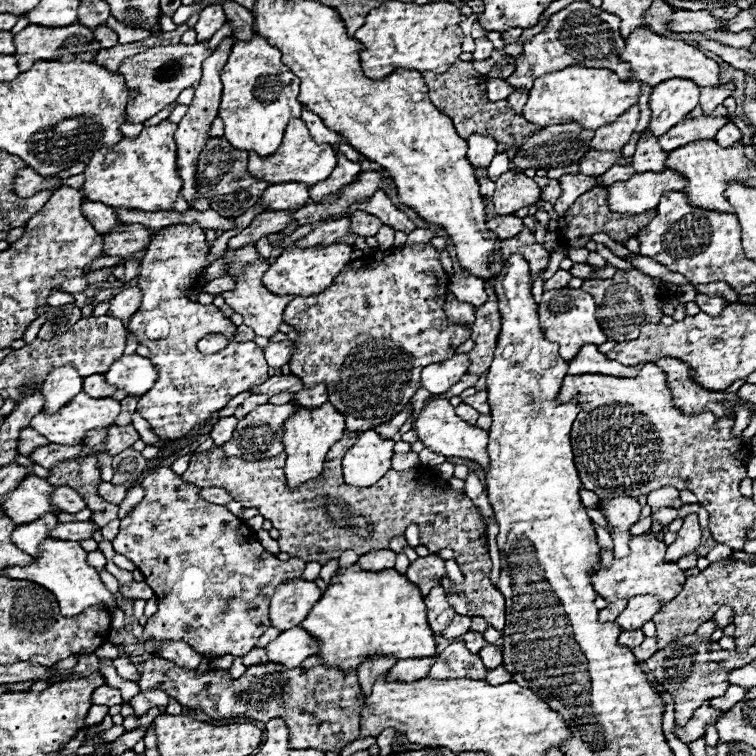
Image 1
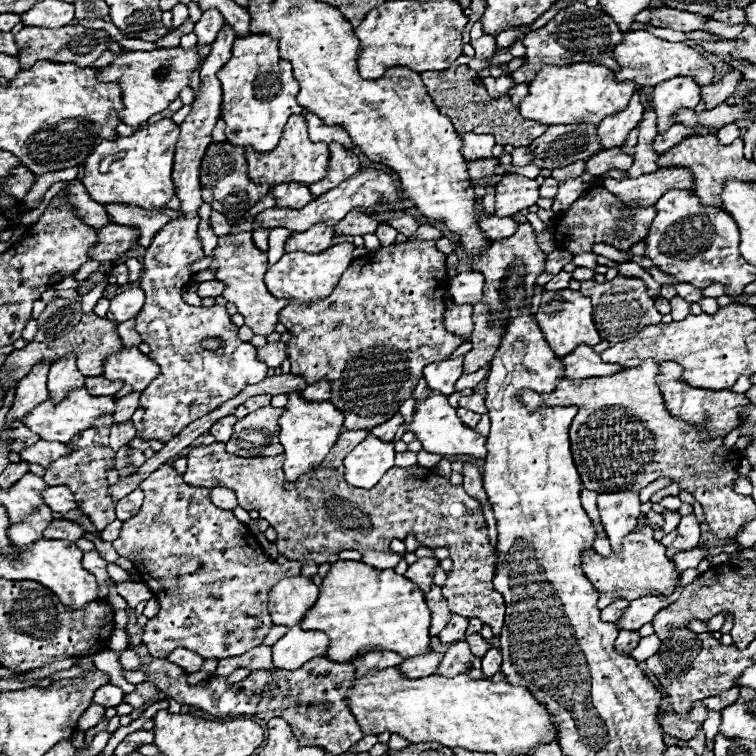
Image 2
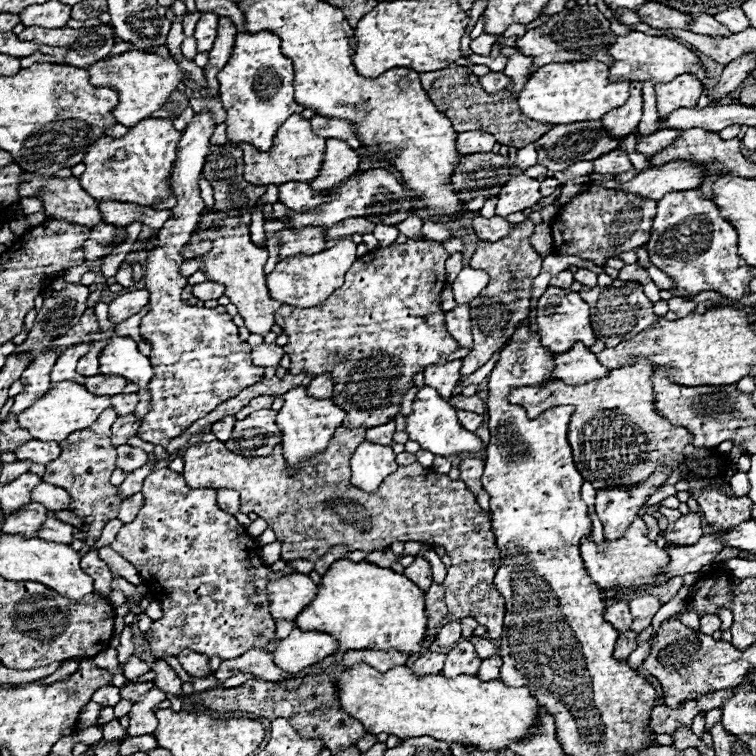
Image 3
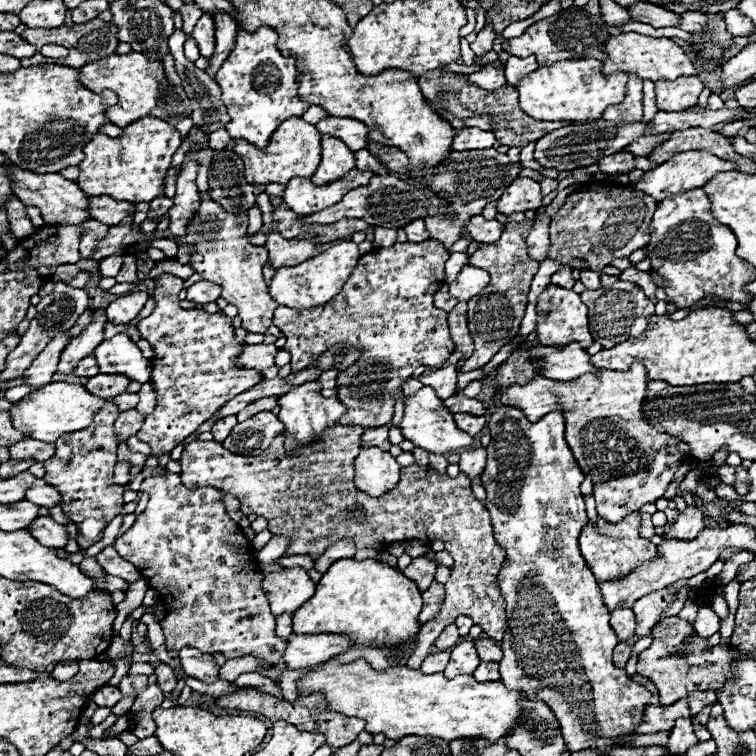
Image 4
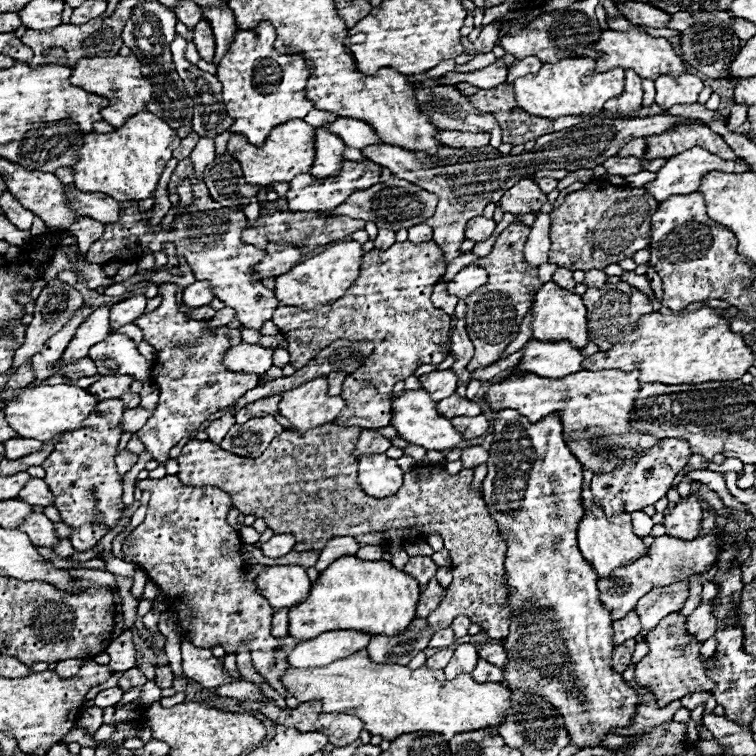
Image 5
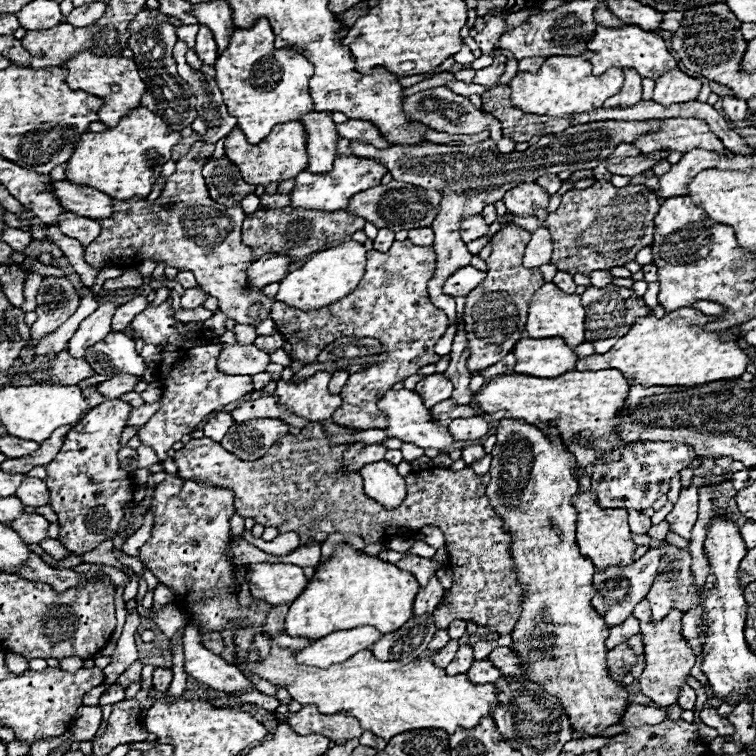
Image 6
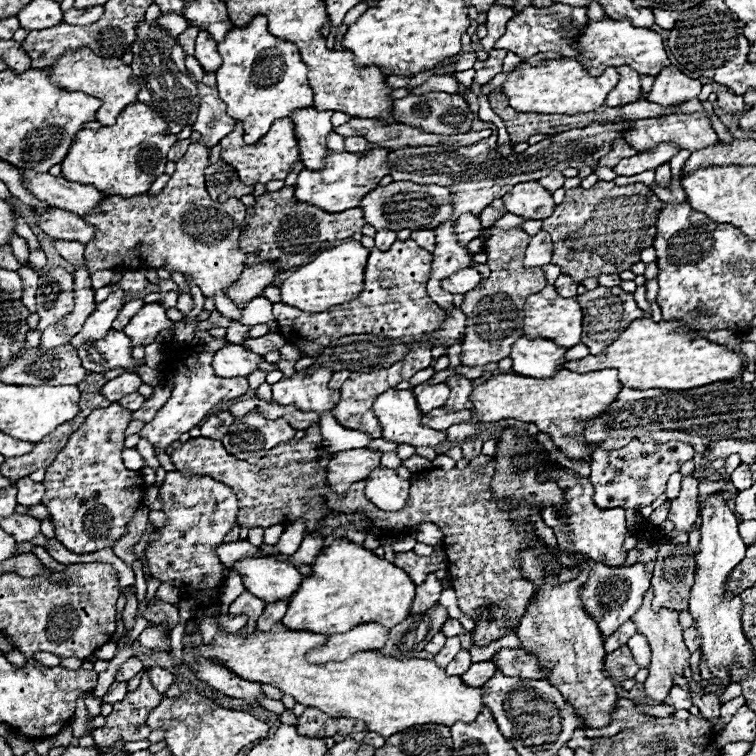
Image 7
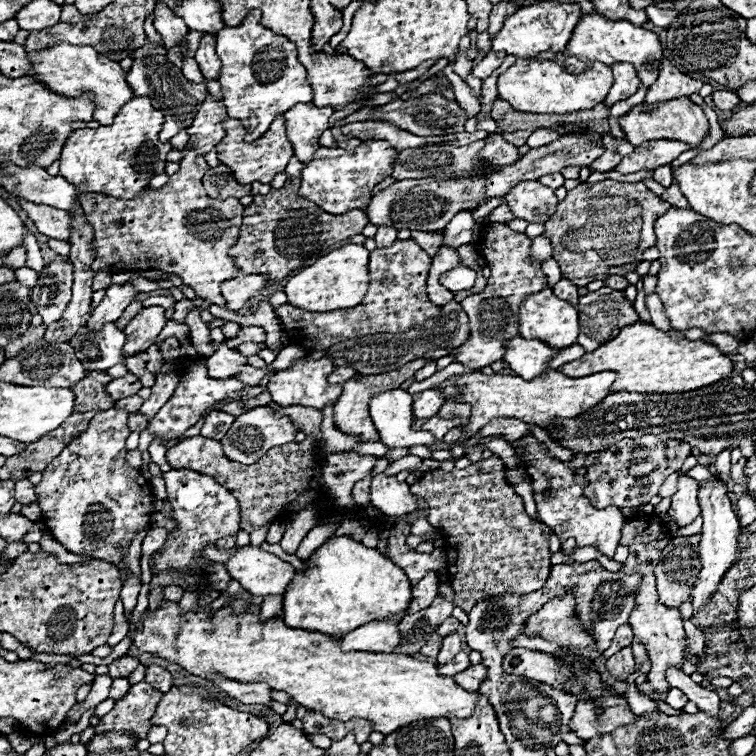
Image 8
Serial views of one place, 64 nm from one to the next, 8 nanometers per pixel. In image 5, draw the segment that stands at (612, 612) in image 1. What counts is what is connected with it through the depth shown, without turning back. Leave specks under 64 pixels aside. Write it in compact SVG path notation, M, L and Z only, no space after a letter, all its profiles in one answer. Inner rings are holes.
M628 612L622 620L616 620L612 622L612 628L614 628L614 644L622 644L634 636L640 634L640 620L636 616L636 612Z

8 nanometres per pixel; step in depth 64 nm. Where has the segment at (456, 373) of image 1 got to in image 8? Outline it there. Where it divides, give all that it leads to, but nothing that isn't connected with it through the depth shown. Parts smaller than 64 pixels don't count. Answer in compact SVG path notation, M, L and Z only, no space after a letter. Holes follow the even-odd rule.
M424 390L424 392L416 392L412 394L412 410L416 420L426 418L426 416L436 416L438 410L444 404L444 398L440 396L438 390Z

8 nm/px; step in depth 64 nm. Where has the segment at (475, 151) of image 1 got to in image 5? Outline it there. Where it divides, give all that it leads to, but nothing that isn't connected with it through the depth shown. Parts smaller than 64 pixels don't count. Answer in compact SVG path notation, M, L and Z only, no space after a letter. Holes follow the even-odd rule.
M438 132L436 136L438 142L446 144L446 146L454 146L454 148L478 148L478 146L486 146L490 142L490 134L488 132L480 132L480 134L468 134L468 132Z

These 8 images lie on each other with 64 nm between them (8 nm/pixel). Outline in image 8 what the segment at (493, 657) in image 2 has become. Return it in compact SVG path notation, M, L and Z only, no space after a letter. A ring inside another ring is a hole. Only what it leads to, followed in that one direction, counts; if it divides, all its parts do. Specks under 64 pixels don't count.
M476 664L476 666L466 668L464 672L458 672L458 674L454 676L454 682L456 682L460 688L464 688L464 690L476 692L478 686L480 686L480 682L484 680L484 676L486 676L486 668L484 668L482 664Z

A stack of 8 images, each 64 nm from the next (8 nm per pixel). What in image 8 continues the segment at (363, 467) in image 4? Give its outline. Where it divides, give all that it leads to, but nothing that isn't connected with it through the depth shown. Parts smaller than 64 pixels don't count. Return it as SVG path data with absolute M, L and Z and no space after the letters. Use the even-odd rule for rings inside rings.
M374 474L370 486L372 506L378 508L386 516L408 516L418 508L416 496L410 494L410 486L406 482L396 482L394 476Z

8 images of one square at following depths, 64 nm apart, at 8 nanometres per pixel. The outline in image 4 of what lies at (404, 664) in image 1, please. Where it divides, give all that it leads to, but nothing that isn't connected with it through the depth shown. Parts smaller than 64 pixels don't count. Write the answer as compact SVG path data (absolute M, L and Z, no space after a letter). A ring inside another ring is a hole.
M442 650L442 652L430 654L430 656L428 656L428 658L422 662L420 670L422 670L422 672L428 672L428 674L434 674L434 672L442 672L442 670L446 668L448 660L450 660L450 650Z

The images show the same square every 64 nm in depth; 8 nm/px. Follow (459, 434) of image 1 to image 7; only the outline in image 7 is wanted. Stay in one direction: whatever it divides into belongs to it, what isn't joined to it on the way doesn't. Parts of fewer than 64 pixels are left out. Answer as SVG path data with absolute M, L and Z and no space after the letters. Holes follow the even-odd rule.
M390 388L376 398L372 406L386 442L410 444L410 446L438 446L446 440L446 434L420 426L420 410L412 390Z

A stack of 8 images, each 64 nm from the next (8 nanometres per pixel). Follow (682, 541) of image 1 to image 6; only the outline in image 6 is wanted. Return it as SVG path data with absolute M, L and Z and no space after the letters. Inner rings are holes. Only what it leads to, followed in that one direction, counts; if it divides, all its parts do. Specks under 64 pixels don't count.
M690 482L686 488L682 488L680 498L678 502L674 502L674 510L666 516L666 520L670 522L672 532L690 540L690 530L696 518L698 518L698 494L696 494L696 484Z

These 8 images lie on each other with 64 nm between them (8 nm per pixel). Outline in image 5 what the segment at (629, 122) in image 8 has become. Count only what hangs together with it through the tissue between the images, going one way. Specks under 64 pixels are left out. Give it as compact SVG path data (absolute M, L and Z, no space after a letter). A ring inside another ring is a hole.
M682 122L658 136L648 136L646 150L644 150L646 154L642 158L644 160L670 158L694 146L706 148L708 152L714 152L716 156L722 156L726 160L738 160L738 156L728 148L722 136L714 134L706 124L700 124L700 122Z

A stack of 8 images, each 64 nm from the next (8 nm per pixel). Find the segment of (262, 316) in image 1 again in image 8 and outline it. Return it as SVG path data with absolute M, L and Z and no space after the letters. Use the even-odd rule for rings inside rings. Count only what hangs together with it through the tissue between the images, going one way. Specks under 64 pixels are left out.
M186 152L180 170L170 176L168 184L134 196L134 200L114 200L100 193L80 196L84 214L94 226L94 248L98 250L92 264L94 272L128 272L128 270L164 270L176 274L190 286L198 298L226 308L220 296L220 284L238 274L228 248L236 242L244 206L234 202L220 202L206 196L202 176L208 164L204 156Z

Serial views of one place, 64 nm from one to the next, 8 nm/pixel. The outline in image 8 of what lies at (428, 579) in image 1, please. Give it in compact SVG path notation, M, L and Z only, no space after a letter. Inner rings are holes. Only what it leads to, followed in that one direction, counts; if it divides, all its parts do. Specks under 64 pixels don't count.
M396 524L388 536L388 556L398 564L416 584L426 572L440 572L446 568L446 552L444 548L436 548L432 554L420 554L414 548L406 546L406 538L410 536L410 524Z

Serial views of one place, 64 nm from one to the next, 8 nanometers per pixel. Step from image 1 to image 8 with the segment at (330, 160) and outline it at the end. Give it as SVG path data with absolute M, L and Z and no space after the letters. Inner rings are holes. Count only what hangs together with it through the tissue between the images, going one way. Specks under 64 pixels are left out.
M276 116L274 122L270 124L266 136L260 136L258 140L254 140L254 144L246 144L242 140L240 120L226 118L224 128L226 128L226 136L222 138L220 144L216 144L218 160L220 160L220 164L224 164L224 166L228 166L232 170L232 174L236 176L236 180L240 184L252 184L252 182L270 184L272 178L286 168L290 156L294 156L294 150L292 150L288 138L286 138L286 120L282 116Z

